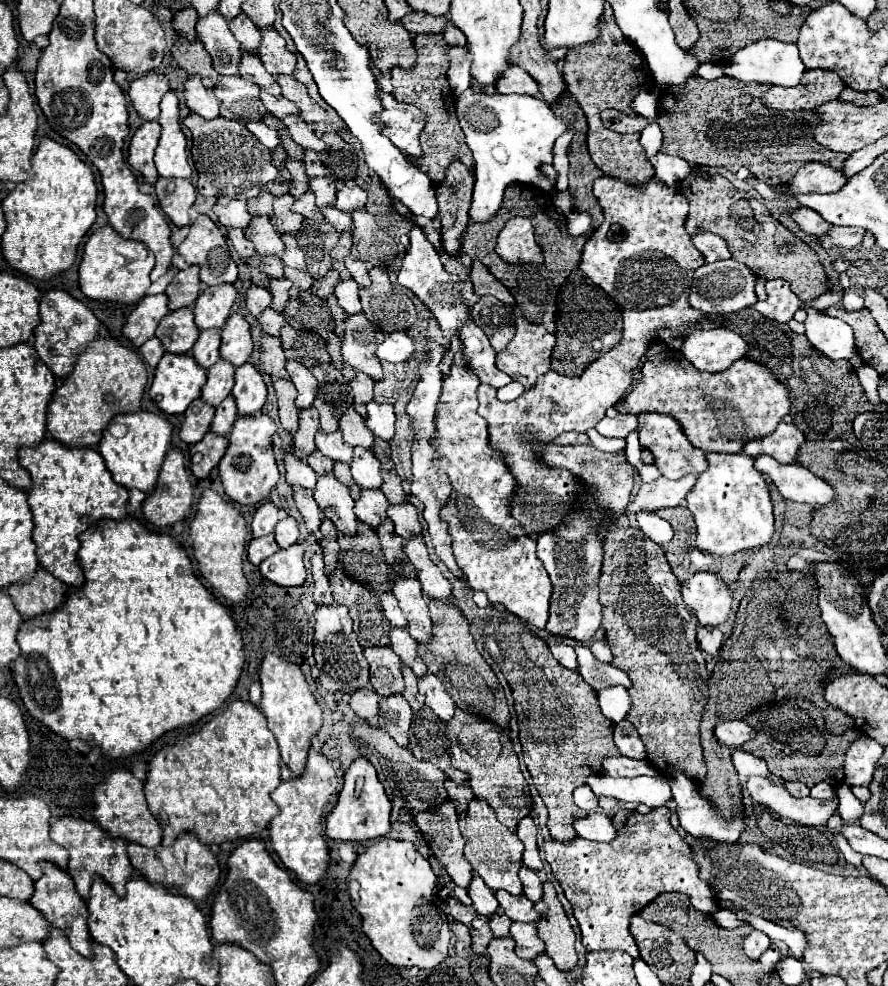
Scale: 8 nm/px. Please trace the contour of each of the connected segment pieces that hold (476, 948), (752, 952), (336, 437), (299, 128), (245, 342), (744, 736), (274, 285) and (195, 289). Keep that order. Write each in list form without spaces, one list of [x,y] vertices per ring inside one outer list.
[[[487,924],[481,926],[481,928],[471,926],[471,938],[473,938],[473,944],[471,944],[473,952],[479,954],[479,956],[487,956],[487,946],[493,940],[493,934],[491,934],[489,926]]]
[[[753,930],[753,932],[745,938],[745,942],[743,942],[743,950],[745,950],[745,954],[747,954],[751,960],[759,960],[761,954],[763,954],[769,946],[771,946],[769,936],[763,934],[763,932],[759,932],[759,930]]]
[[[319,430],[315,436],[315,444],[317,444],[317,450],[323,452],[323,456],[327,456],[335,462],[351,464],[351,460],[353,460],[353,448],[345,446],[339,430],[333,434],[323,434],[323,430]]]
[[[289,116],[283,120],[283,124],[289,128],[291,138],[301,146],[301,148],[311,148],[315,152],[323,152],[325,150],[325,142],[321,138],[317,138],[317,134],[309,128],[309,124],[299,118],[299,116]]]
[[[233,312],[227,318],[227,324],[221,332],[221,358],[229,360],[233,366],[241,366],[249,360],[253,350],[253,338],[249,332],[249,322],[239,312]]]
[[[729,720],[715,726],[717,740],[729,748],[737,748],[743,742],[749,742],[755,734],[755,728],[745,720]]]
[[[279,278],[279,280],[273,280],[271,282],[269,290],[273,294],[273,306],[271,306],[273,310],[277,310],[277,312],[283,312],[285,310],[287,302],[289,302],[289,288],[291,286],[293,284],[287,278]]]
[[[189,266],[185,270],[179,270],[165,292],[169,296],[169,310],[177,310],[177,308],[183,308],[183,306],[193,306],[193,302],[197,300],[199,292],[201,292],[199,268]]]

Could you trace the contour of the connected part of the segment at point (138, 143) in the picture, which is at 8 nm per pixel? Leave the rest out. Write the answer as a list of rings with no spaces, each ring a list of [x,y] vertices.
[[[147,120],[143,122],[141,128],[137,128],[137,132],[131,138],[129,144],[129,164],[131,168],[135,168],[137,172],[141,172],[151,184],[157,178],[157,170],[153,164],[153,154],[159,142],[159,134],[161,134],[161,126],[155,120]]]

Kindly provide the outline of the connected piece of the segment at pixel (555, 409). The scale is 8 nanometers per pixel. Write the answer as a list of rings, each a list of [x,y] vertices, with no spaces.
[[[601,176],[593,184],[595,198],[599,200],[605,222],[587,238],[579,262],[579,270],[593,280],[597,286],[601,286],[615,302],[623,314],[623,334],[615,348],[605,352],[601,358],[591,362],[581,376],[561,376],[557,372],[547,372],[539,376],[539,382],[533,384],[529,390],[525,390],[517,400],[513,402],[501,402],[495,396],[495,388],[489,384],[481,384],[477,390],[479,396],[479,414],[489,422],[489,434],[493,436],[493,442],[497,444],[497,450],[505,452],[505,462],[511,470],[511,474],[517,478],[519,492],[515,494],[513,502],[513,516],[525,526],[527,534],[537,538],[537,534],[545,530],[553,530],[565,514],[571,510],[571,504],[575,500],[575,494],[579,492],[579,482],[569,474],[561,470],[551,470],[547,466],[541,466],[535,460],[535,450],[529,444],[531,440],[553,440],[561,432],[587,432],[589,428],[597,426],[597,422],[605,416],[605,410],[609,406],[615,406],[623,392],[633,384],[629,382],[631,370],[639,364],[647,348],[661,338],[661,330],[671,330],[675,336],[685,336],[693,330],[699,330],[699,320],[705,316],[701,310],[695,310],[689,304],[689,292],[693,284],[693,274],[699,266],[705,264],[703,254],[693,246],[691,236],[685,232],[685,218],[689,212],[687,198],[677,192],[675,188],[661,188],[653,180],[645,184],[645,188],[633,188],[627,186],[621,180]]]

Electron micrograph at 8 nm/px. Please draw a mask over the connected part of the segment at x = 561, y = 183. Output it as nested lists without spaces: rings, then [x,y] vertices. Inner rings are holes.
[[[565,132],[561,138],[557,138],[555,142],[555,158],[553,158],[553,166],[557,170],[557,190],[559,192],[565,192],[568,189],[568,172],[569,172],[569,160],[567,156],[567,148],[569,148],[569,142],[573,138],[573,132]]]

